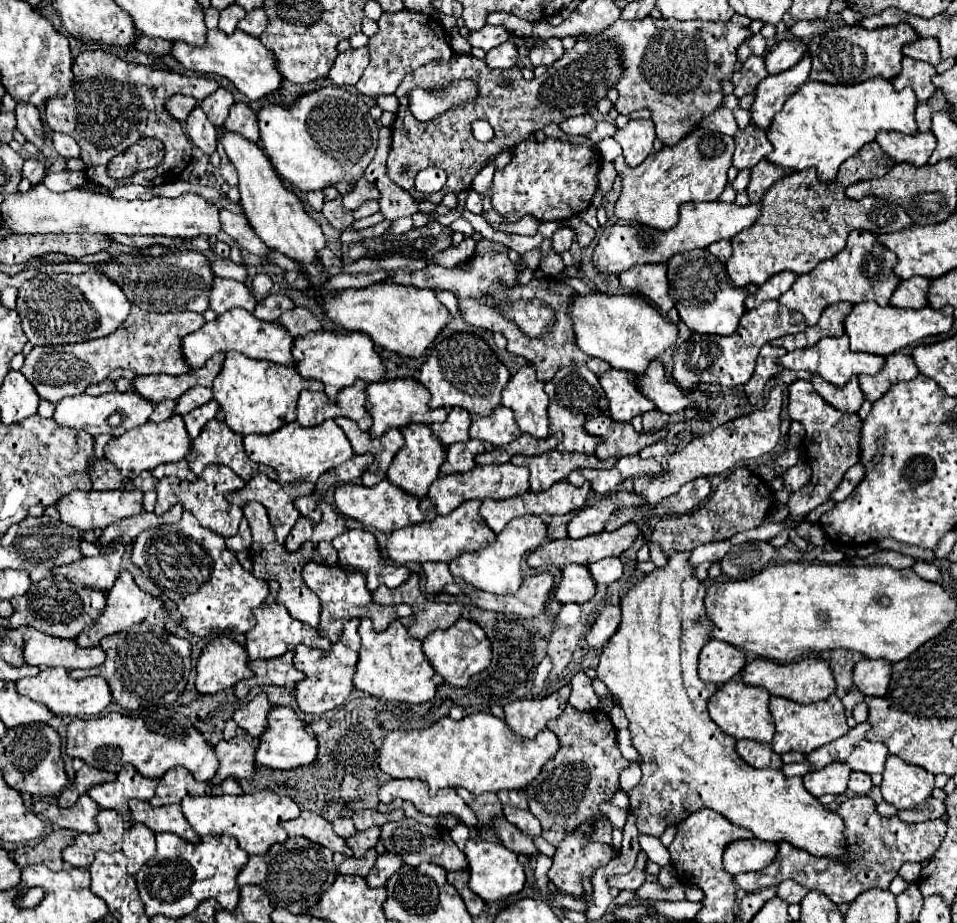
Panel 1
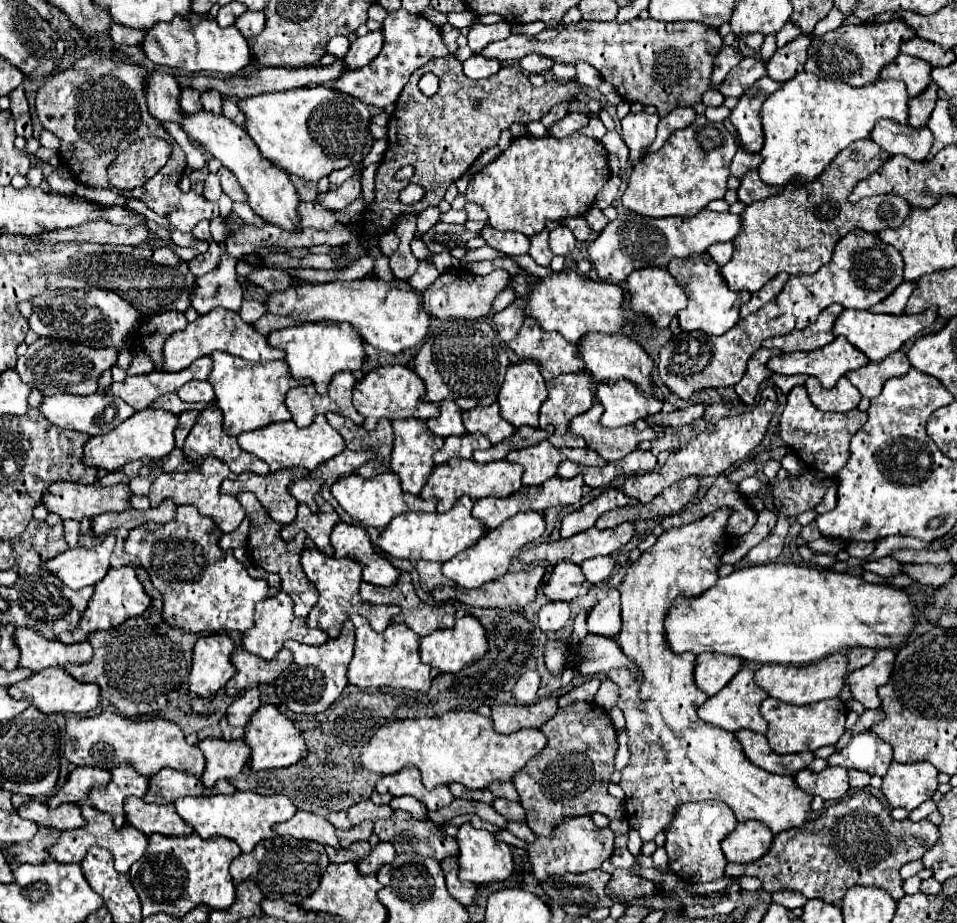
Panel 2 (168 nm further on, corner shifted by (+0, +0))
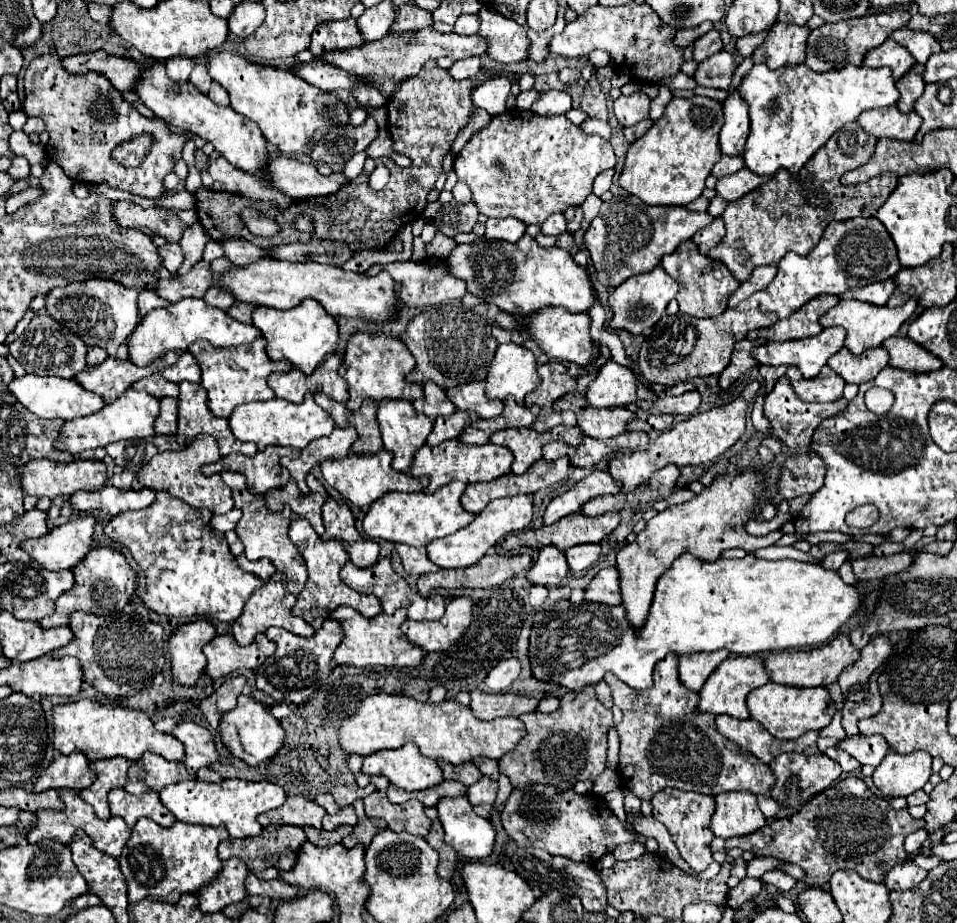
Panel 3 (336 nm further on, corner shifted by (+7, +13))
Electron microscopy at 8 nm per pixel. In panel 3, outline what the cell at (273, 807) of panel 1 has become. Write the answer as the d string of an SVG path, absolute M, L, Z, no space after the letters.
M224 779L222 783L200 783L200 781L186 781L186 783L174 783L160 791L160 801L166 809L174 813L178 821L194 823L194 825L210 825L218 827L224 825L230 837L250 837L258 835L262 831L262 825L256 821L256 817L264 811L276 809L284 805L286 793L280 785L268 783L268 781L242 781L242 779Z

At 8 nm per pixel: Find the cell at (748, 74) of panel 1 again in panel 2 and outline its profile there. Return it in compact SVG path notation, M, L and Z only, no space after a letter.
M747 56L743 58L729 74L727 78L719 84L719 92L723 96L733 96L733 98L741 98L743 92L747 88L751 88L759 78L767 76L767 68L761 60Z

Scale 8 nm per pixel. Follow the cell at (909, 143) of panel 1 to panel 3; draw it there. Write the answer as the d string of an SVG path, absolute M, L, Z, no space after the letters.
M882 107L882 109L868 109L858 117L860 127L882 139L898 139L898 141L912 141L916 131L920 129L920 117L918 113L902 113L896 107Z

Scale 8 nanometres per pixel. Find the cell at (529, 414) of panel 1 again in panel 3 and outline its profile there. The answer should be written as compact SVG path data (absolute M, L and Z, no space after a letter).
M516 343L498 345L488 367L486 395L502 401L506 397L514 397L518 403L524 403L526 393L534 391L538 385L540 375L536 373L536 359L532 351Z

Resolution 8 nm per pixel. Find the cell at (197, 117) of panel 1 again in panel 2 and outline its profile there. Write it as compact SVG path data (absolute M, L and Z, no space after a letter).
M181 90L181 108L185 114L197 114L203 110L197 90Z

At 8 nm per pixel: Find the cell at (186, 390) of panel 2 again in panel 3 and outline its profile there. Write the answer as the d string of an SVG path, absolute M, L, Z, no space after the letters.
M184 351L174 365L162 369L162 375L166 379L174 381L174 383L180 383L180 381L198 383L200 381L200 367L198 367L196 359L192 357L192 353L190 351Z

